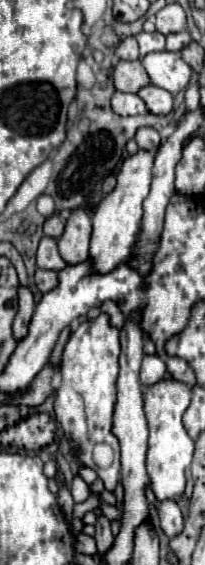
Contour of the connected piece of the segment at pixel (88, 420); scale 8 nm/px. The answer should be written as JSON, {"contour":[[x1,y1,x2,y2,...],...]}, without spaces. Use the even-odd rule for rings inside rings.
{"contour":[[99,315,93,321,85,321,69,337,61,359,61,387,55,393,55,417,61,423,65,435,77,451,79,461,93,469,105,483,105,489,113,491,119,479,119,441,113,435,113,405,117,401,117,353,121,353,119,331,109,325,107,315],[109,443,115,451,115,461,107,469,99,469,93,463,93,445]]}

